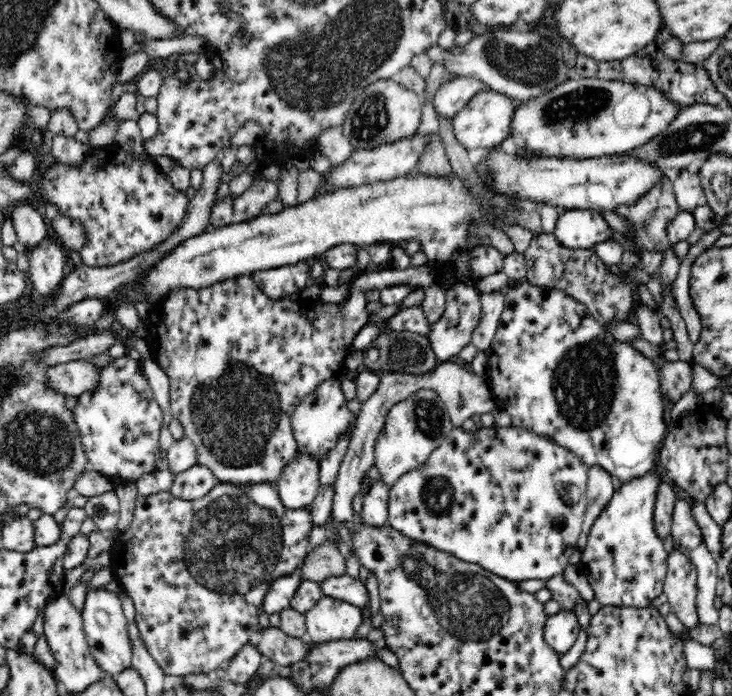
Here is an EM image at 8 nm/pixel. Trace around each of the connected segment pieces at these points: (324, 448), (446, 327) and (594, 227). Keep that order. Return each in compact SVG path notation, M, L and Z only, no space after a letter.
M336 378L326 380L316 390L308 396L295 408L291 419L293 434L297 440L297 446L300 452L308 452L315 458L322 460L330 448L336 446L336 440L356 426L356 416L346 408L347 399L340 389L340 383Z
M456 282L446 290L444 314L436 324L432 325L430 336L428 336L430 345L432 345L432 349L434 349L440 363L456 361L462 348L466 348L471 343L474 328L478 328L478 324L480 324L480 316L482 316L481 304L480 292L478 293L472 285Z
M565 210L558 217L553 233L562 246L590 249L599 242L615 239L614 230L602 219L599 211Z

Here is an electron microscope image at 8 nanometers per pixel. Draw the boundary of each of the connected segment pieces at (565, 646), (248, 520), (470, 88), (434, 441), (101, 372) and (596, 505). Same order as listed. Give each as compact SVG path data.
M562 610L547 618L543 637L558 654L565 654L572 648L579 630L577 614Z
M262 482L258 484L228 484L219 483L202 498L184 500L174 497L169 490L160 490L156 494L136 496L132 522L127 529L115 534L116 539L111 544L109 555L113 576L120 582L123 590L133 598L135 606L135 621L140 627L140 635L148 647L148 651L158 661L165 674L187 676L192 674L222 671L227 660L230 660L246 644L254 645L259 640L258 616L262 614L263 596L270 588L272 581L284 576L290 576L300 569L306 556L313 550L310 545L310 532L314 528L314 515L309 507L288 508L282 503L280 494L273 484Z
M454 77L442 84L433 100L436 112L454 116L474 96L484 93L489 87L480 80L469 77Z
M420 388L394 404L388 411L383 430L375 443L375 464L380 470L381 480L392 486L404 472L424 464L453 428L449 410L434 389Z
M132 351L124 354L122 357L111 358L107 364L104 364L97 370L97 373L99 381L96 384L96 388L84 391L79 397L77 397L74 409L71 410L74 422L76 422L76 429L78 429L78 435L80 435L80 445L82 445L82 449L84 449L86 459L88 459L88 470L99 472L108 477L119 476L124 482L135 482L138 478L142 478L143 474L151 473L156 470L154 460L156 460L156 456L158 456L158 439L160 435L160 427L162 426L163 411L158 406L152 387L144 376L140 359Z
M589 466L587 470L587 504L581 534L577 540L577 550L582 553L587 544L592 525L600 516L606 505L612 501L615 490L612 484L612 475L602 466Z

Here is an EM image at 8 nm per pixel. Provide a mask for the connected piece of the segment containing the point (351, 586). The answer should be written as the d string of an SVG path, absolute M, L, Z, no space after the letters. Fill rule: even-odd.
M346 574L331 576L321 580L319 585L323 596L344 600L360 608L368 605L366 587L360 583L358 577L352 578Z

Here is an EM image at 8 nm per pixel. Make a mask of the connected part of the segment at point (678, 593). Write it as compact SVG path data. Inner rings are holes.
M678 550L667 559L663 593L672 611L688 631L701 622L696 610L697 569Z

